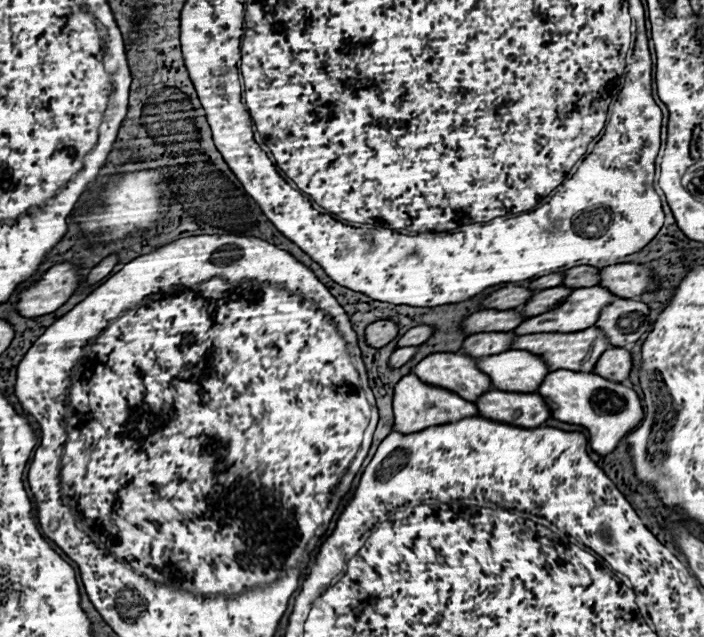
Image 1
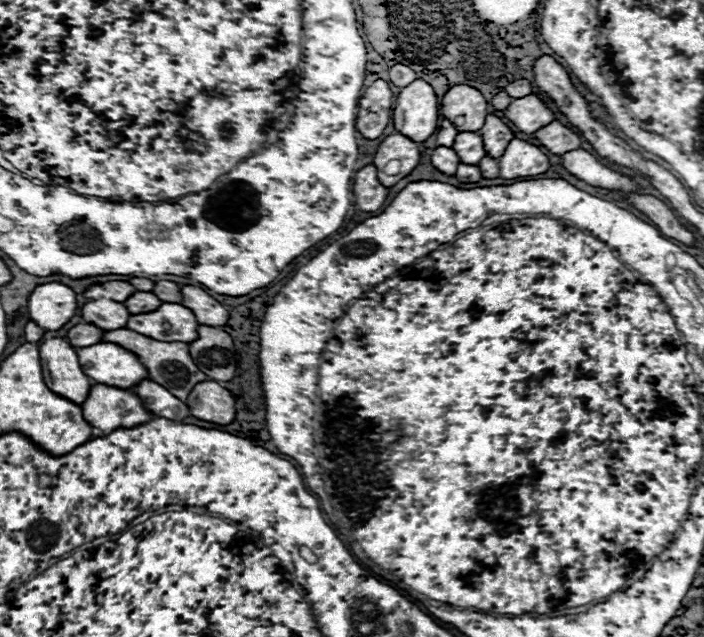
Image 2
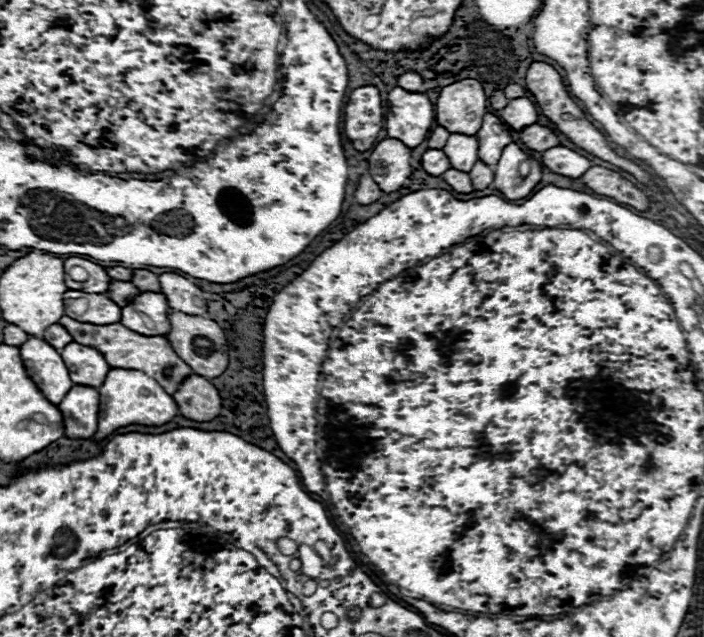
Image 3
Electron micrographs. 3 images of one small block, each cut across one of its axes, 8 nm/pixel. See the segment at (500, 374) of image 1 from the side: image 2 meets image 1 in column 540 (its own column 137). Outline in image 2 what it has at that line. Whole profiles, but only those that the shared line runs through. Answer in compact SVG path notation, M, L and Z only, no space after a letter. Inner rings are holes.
M98 342L78 348L76 354L84 374L98 384L128 390L148 378L148 372L142 368L138 358L118 344Z

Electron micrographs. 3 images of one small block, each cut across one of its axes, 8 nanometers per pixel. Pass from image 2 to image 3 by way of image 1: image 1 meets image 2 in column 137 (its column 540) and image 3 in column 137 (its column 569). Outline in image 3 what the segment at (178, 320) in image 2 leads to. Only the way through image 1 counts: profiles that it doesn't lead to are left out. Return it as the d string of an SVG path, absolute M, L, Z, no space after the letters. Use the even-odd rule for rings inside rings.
M142 292L128 306L122 308L120 324L124 324L126 328L138 334L166 336L170 332L168 312L170 312L170 306L164 294Z

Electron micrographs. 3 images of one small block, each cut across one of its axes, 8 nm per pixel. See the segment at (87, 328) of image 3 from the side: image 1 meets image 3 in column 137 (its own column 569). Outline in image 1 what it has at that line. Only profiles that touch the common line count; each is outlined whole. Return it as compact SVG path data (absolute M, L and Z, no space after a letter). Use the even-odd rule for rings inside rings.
M590 326L580 332L538 332L518 336L512 344L514 350L528 350L546 360L550 370L576 370L576 372L592 372L598 358L610 348L606 334L598 326Z

